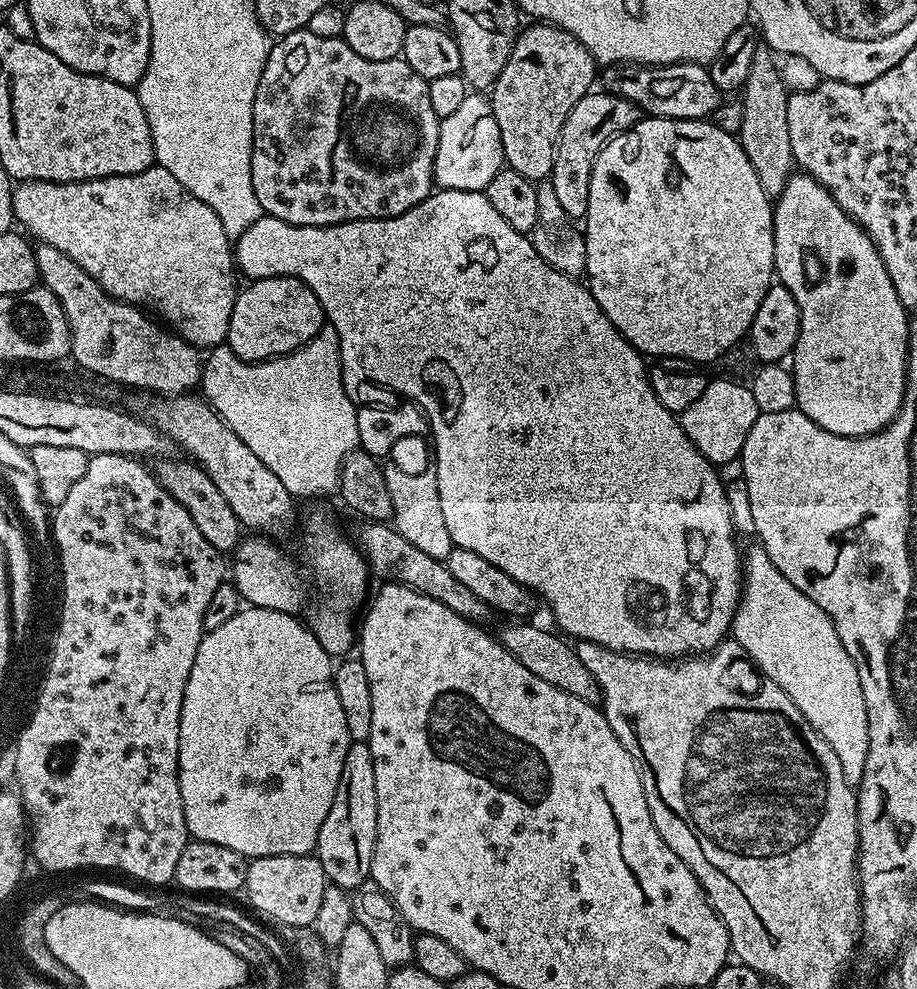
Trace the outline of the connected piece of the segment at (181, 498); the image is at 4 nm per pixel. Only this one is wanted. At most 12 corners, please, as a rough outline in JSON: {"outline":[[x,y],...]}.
{"outline":[[160,458],[156,481],[186,506],[222,554],[242,539],[240,519],[199,464]]}

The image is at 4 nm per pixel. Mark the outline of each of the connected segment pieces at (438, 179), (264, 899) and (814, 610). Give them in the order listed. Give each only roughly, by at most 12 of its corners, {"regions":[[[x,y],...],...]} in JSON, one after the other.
{"regions":[[[491,99],[440,122],[435,187],[483,192],[503,167]],[[314,854],[249,859],[243,891],[283,926],[316,921]],[[759,546],[731,639],[859,785],[858,666],[834,622]]]}

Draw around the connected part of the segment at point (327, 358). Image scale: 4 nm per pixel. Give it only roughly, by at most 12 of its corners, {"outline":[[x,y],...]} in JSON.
{"outline":[[338,330],[203,357],[203,399],[294,498],[357,451]]}

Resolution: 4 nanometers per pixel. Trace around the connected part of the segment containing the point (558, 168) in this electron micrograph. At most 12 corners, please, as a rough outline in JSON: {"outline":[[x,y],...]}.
{"outline":[[590,90],[556,143],[551,179],[562,210],[583,221],[600,151],[642,119],[632,101]]}

